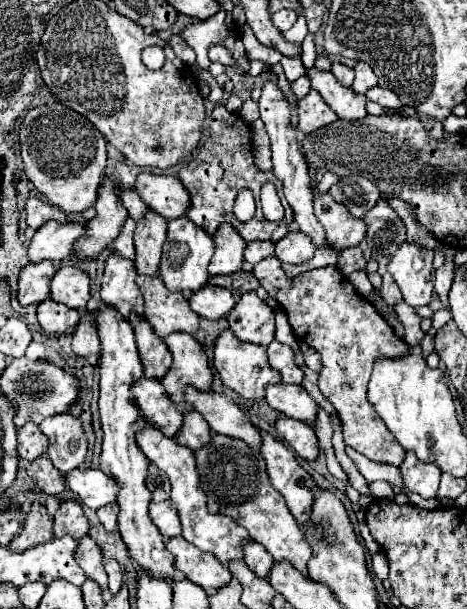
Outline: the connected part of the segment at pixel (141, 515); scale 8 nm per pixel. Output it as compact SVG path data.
M101 304L93 312L95 324L99 328L101 338L101 382L99 382L99 414L103 424L103 452L101 452L101 470L109 474L121 488L117 492L117 504L121 508L119 512L119 532L123 536L123 542L129 548L129 554L133 560L139 562L141 568L153 572L155 576L173 578L173 554L165 550L163 536L159 528L153 524L149 516L149 502L151 492L145 486L147 466L149 460L135 444L135 432L141 430L147 422L141 420L141 414L137 406L133 404L133 396L129 392L129 386L143 376L143 364L137 354L135 346L135 334L129 320L125 320L117 308Z

